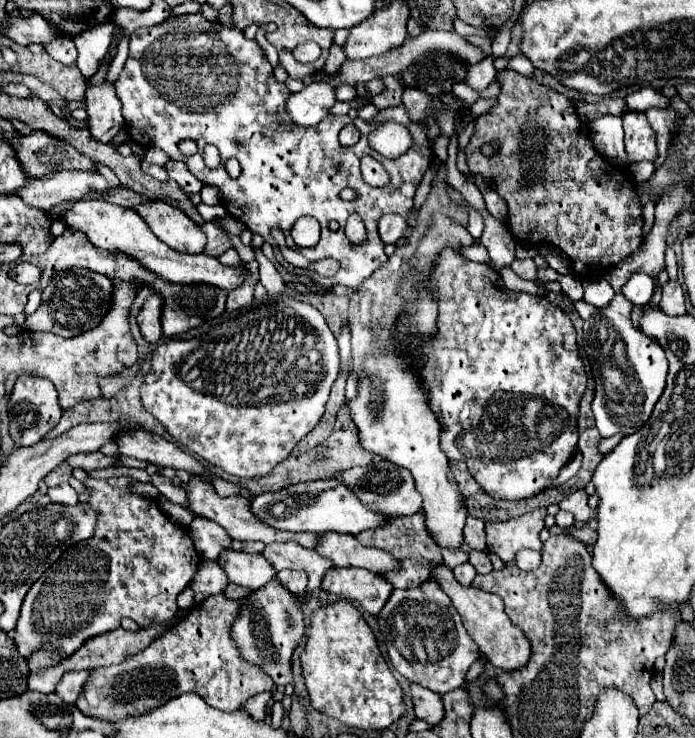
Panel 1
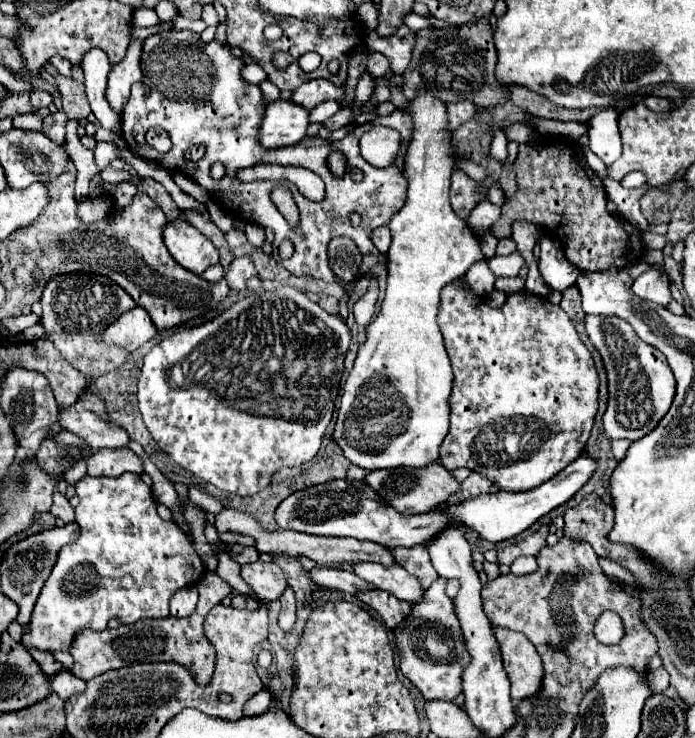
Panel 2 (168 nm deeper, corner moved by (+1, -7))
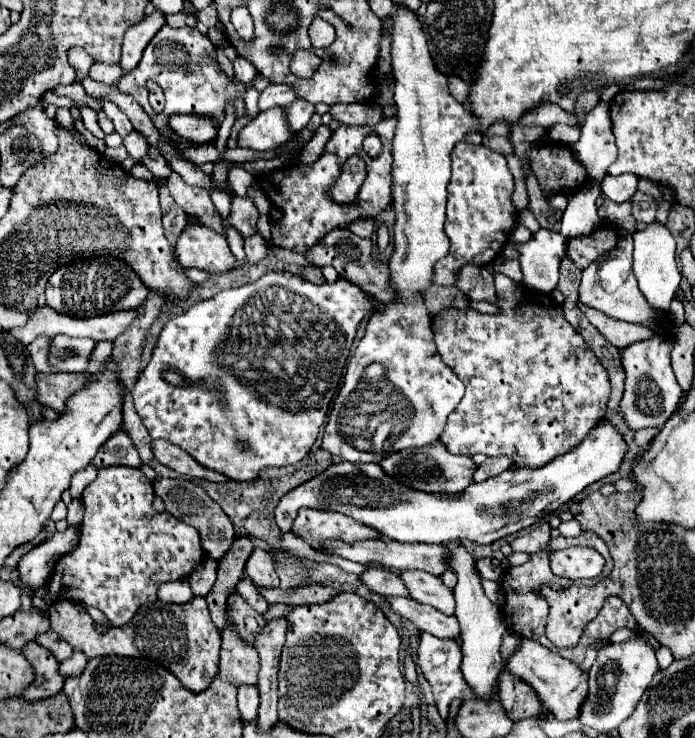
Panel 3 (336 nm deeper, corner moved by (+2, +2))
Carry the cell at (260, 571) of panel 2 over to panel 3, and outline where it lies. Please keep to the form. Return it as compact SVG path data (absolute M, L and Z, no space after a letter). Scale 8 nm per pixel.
M254 549L248 563L246 563L246 575L258 585L258 587L278 587L278 575L272 567L272 555L268 551Z

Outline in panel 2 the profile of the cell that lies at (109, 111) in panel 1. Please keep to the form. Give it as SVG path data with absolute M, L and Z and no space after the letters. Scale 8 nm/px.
M133 40L127 48L127 56L117 66L113 66L109 72L105 98L113 106L113 110L117 110L117 114L123 112L131 86L141 80L141 68L139 68L141 46L143 46L141 40Z

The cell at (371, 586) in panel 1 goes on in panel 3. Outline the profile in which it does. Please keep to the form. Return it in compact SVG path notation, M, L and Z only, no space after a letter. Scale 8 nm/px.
M390 597L388 601L398 615L412 621L420 631L432 633L442 639L458 639L460 627L458 627L456 617L448 617L448 615L432 609L430 605L418 603L408 597Z

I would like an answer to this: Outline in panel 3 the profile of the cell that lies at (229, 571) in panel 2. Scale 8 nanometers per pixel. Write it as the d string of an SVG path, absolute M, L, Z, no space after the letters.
M306 585L306 587L298 587L298 589L280 589L280 587L262 589L262 587L258 587L258 591L270 605L286 603L286 605L294 605L294 607L308 605L308 603L324 603L338 595L338 591L334 591L332 587L324 587L324 585Z

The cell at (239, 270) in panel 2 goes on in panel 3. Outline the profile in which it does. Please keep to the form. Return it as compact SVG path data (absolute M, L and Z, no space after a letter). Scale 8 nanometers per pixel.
M250 235L244 241L244 251L250 263L258 263L260 259L264 259L268 255L268 243L262 235Z

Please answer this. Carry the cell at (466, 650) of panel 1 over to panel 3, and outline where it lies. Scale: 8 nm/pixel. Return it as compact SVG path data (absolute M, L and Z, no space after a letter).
M422 633L420 635L420 645L418 645L418 665L422 667L428 683L432 685L434 691L434 699L436 699L436 707L440 715L448 715L448 707L454 699L460 701L468 701L474 697L472 687L464 681L462 671L460 671L460 663L462 663L462 651L460 651L460 643L452 641L452 639L438 639L434 635Z

